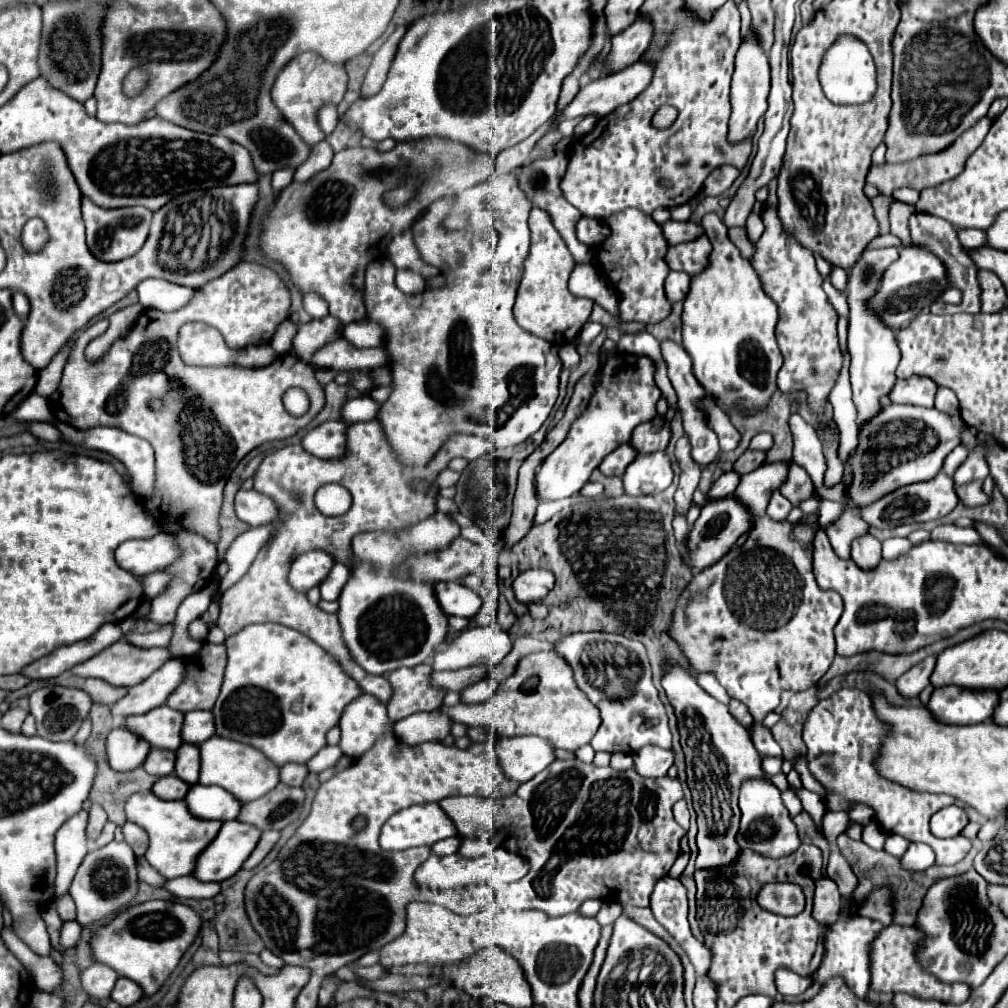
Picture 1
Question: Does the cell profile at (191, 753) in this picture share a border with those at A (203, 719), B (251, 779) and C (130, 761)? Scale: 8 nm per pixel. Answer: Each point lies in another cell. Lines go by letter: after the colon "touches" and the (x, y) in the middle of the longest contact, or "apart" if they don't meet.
A: touches (190, 744)
B: touches (200, 763)
C: apart

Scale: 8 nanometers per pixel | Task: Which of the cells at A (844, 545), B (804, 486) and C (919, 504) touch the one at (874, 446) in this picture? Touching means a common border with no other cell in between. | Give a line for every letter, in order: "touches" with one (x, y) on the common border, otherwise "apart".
A: touches (852, 501)
B: apart
C: touches (899, 487)

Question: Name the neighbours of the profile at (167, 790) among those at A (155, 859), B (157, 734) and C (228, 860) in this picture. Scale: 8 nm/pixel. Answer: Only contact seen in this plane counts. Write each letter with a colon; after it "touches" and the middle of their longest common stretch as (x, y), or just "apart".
A: touches (165, 799)
B: apart
C: apart

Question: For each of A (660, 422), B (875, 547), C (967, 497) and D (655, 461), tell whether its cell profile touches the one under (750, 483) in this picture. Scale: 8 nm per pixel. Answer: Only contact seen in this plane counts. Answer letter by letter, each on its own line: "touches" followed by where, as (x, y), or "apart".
A: apart
B: apart
C: apart
D: apart

